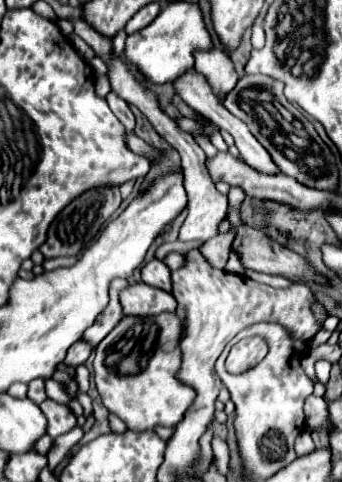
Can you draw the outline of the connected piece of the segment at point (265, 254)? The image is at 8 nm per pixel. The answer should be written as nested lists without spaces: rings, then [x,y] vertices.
[[[224,220],[224,222],[218,226],[218,232],[220,232],[220,234],[226,234],[226,232],[230,232],[230,230],[236,232],[230,250],[234,250],[234,252],[238,254],[238,258],[240,258],[240,262],[242,262],[244,268],[254,270],[254,272],[262,272],[262,274],[280,274],[280,276],[286,276],[286,278],[290,278],[290,280],[294,280],[294,282],[304,282],[304,280],[322,282],[322,276],[316,274],[310,266],[306,266],[306,262],[304,262],[298,254],[294,254],[294,252],[290,252],[288,248],[280,246],[278,242],[270,240],[264,232],[254,230],[254,228],[246,226],[246,224],[240,224],[238,228],[232,228],[232,224],[230,224],[228,220]]]

